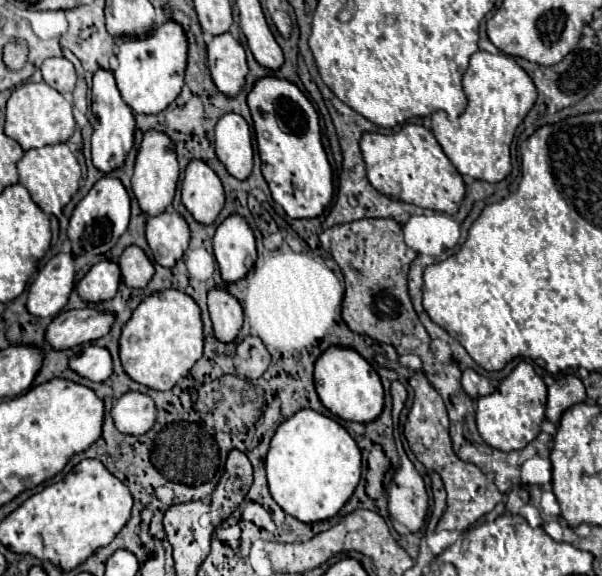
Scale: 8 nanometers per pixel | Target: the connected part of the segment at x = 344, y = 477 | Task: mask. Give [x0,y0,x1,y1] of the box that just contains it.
[265,410,361,524]

